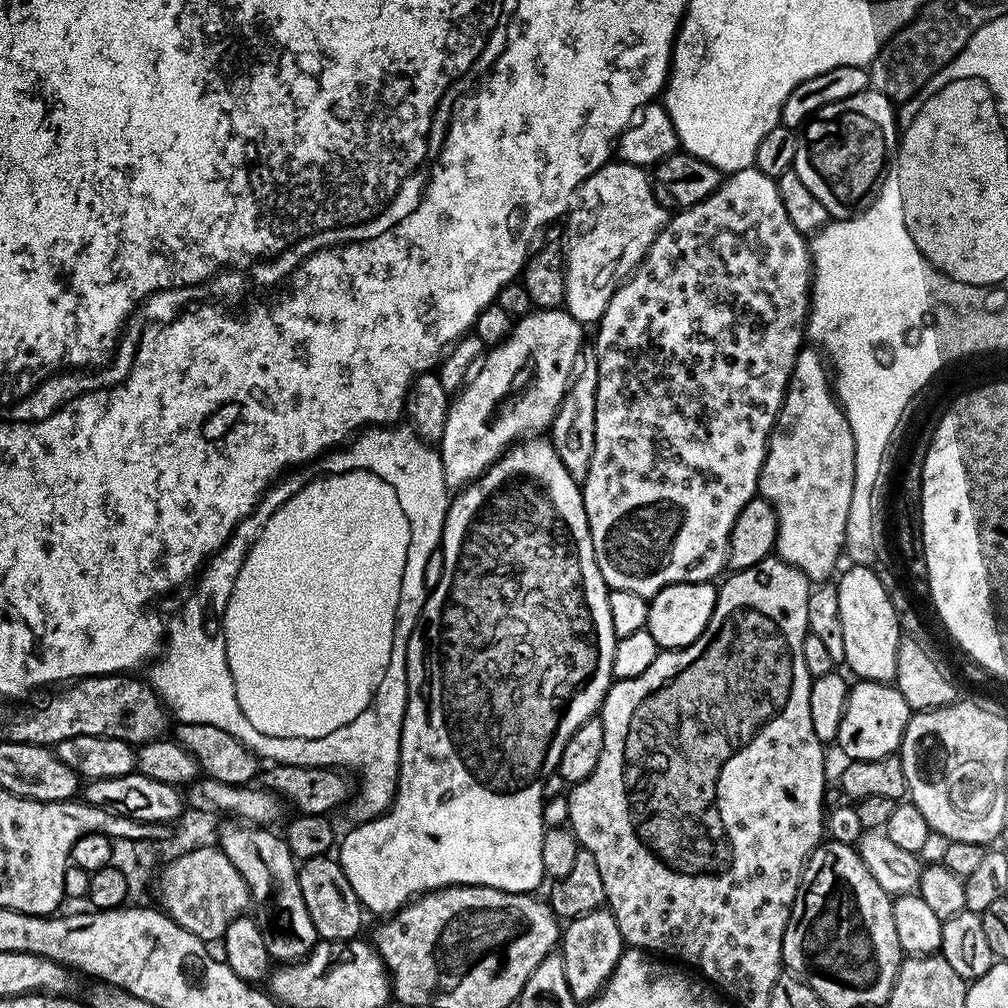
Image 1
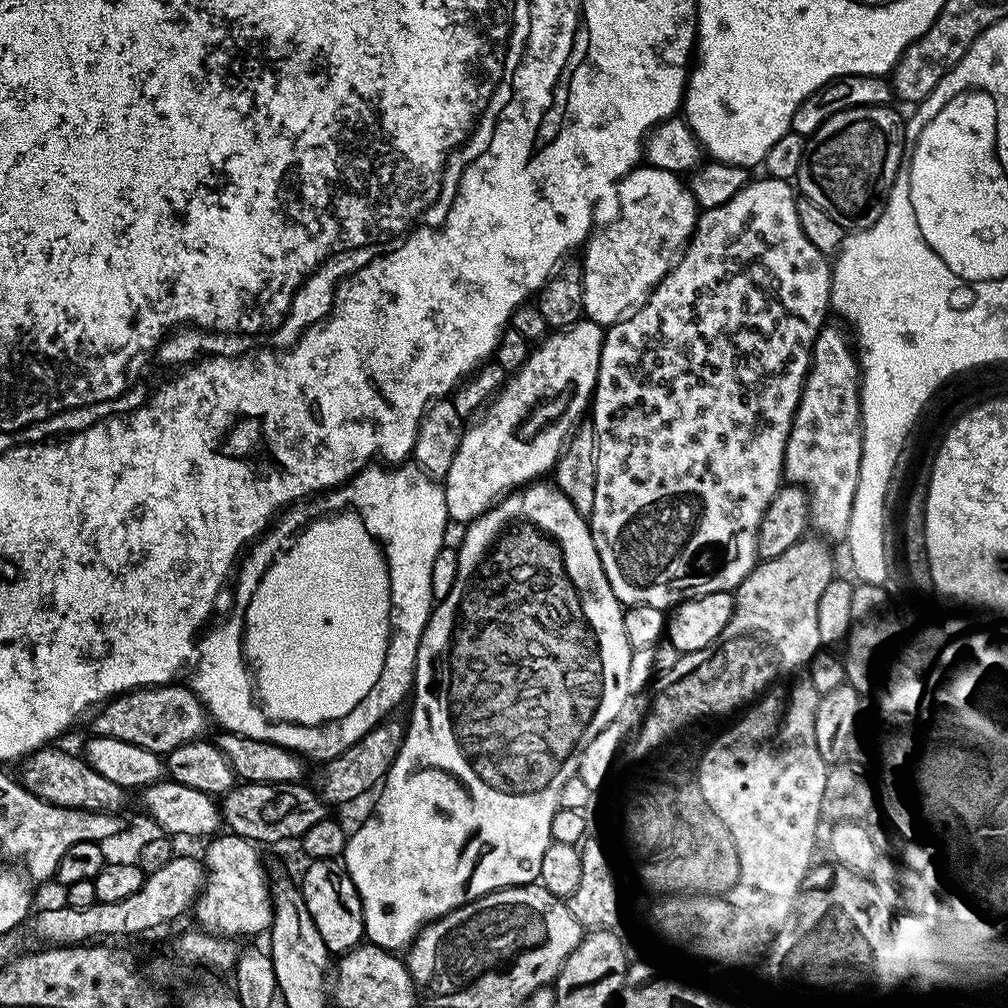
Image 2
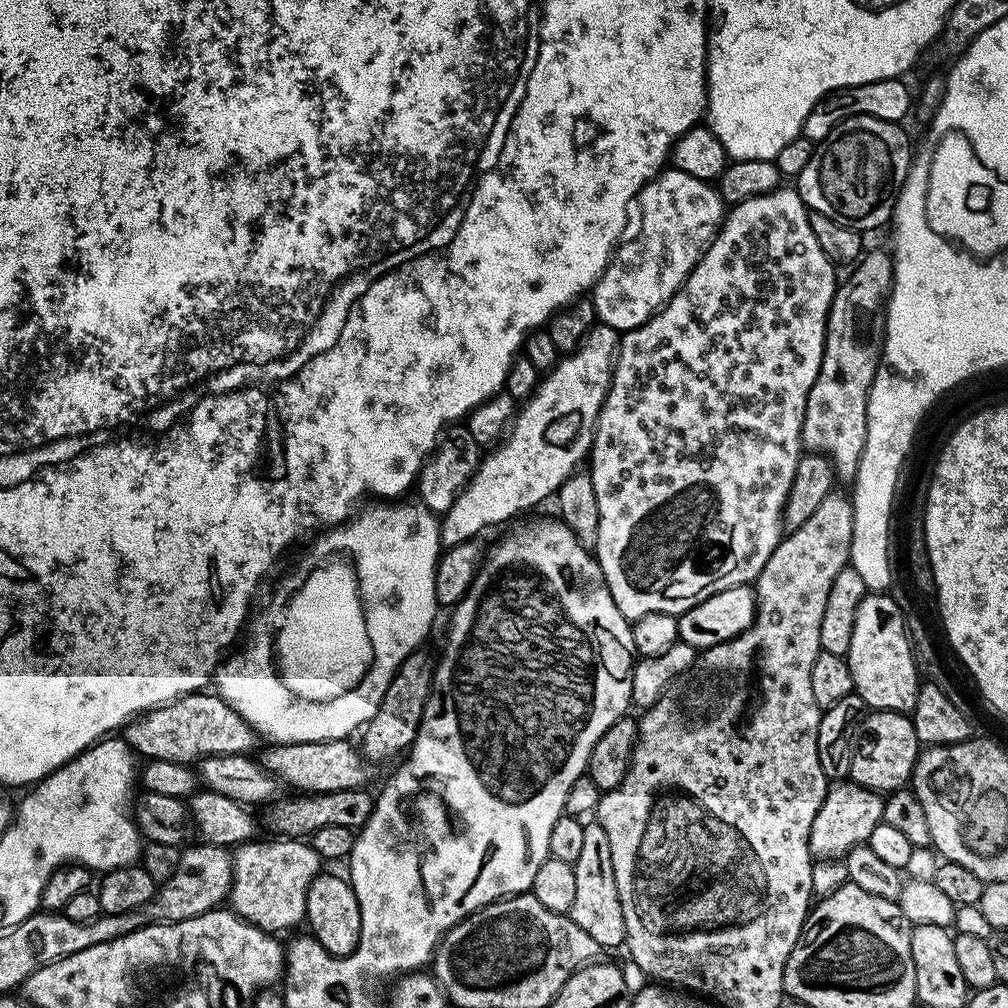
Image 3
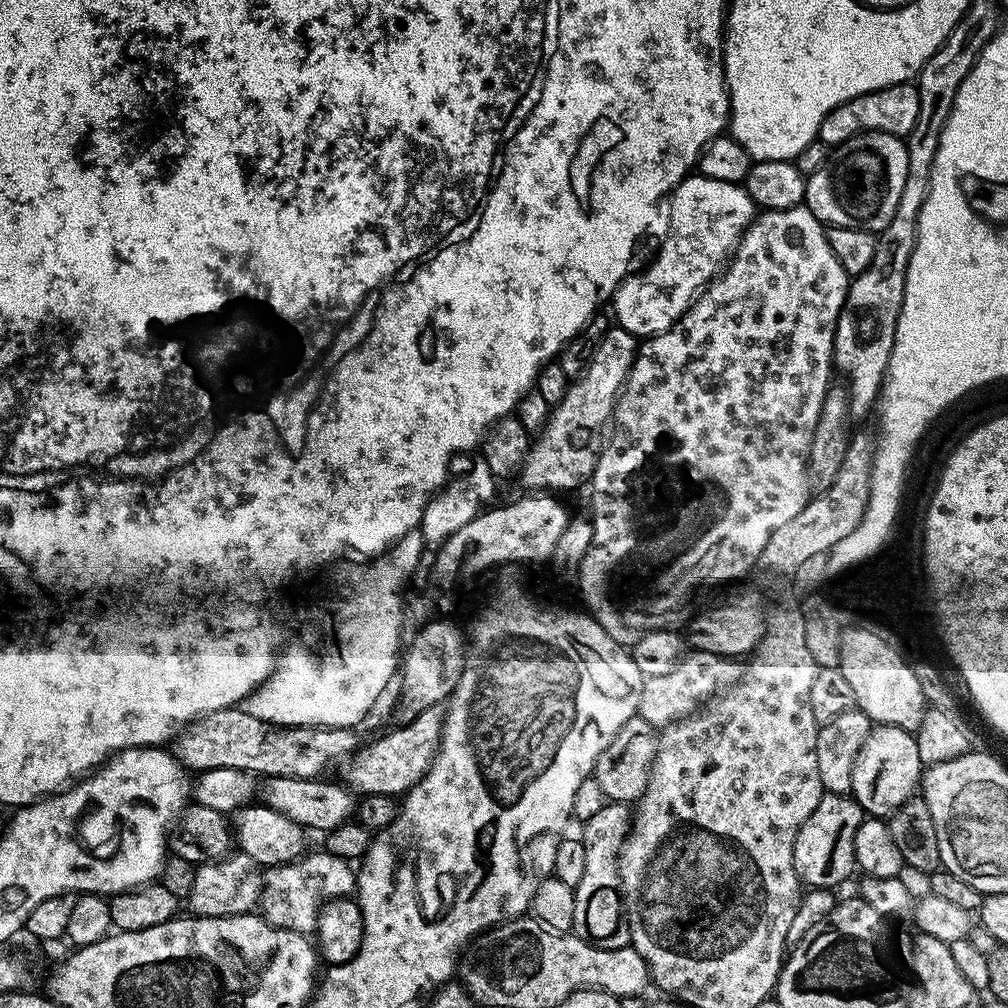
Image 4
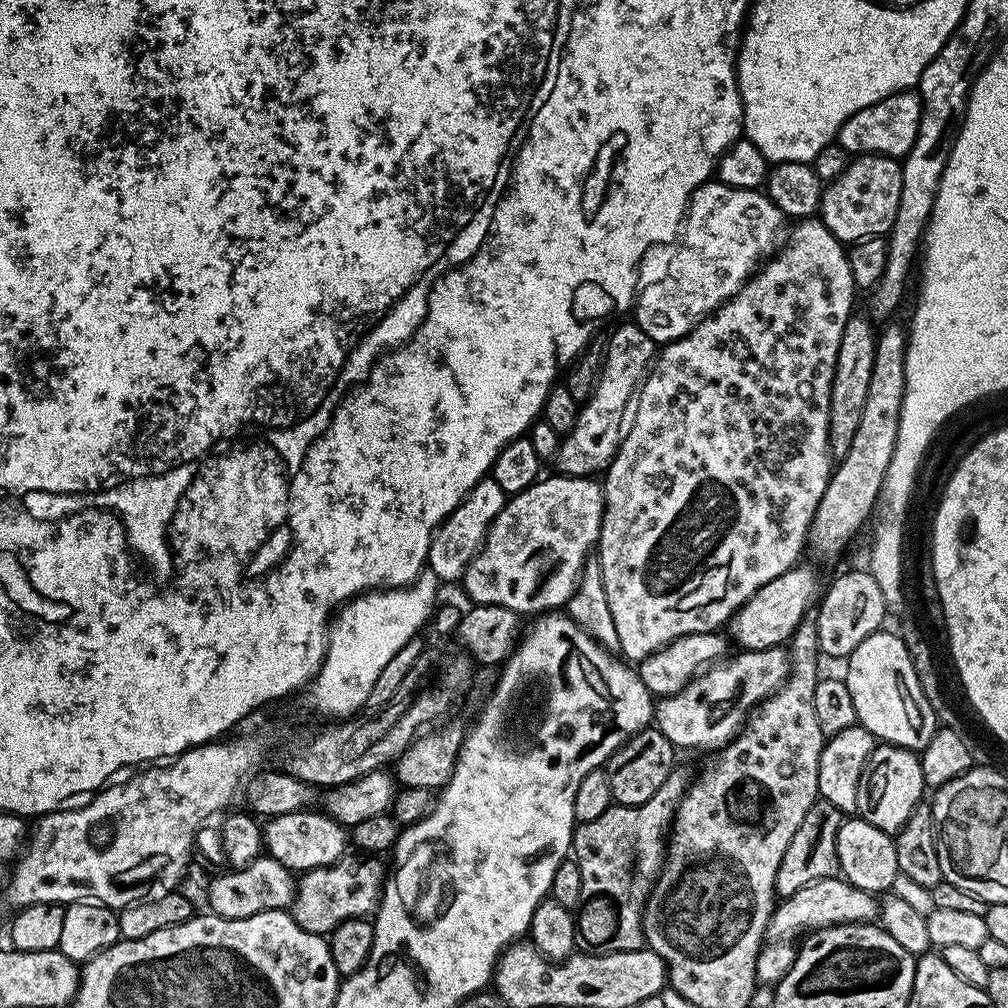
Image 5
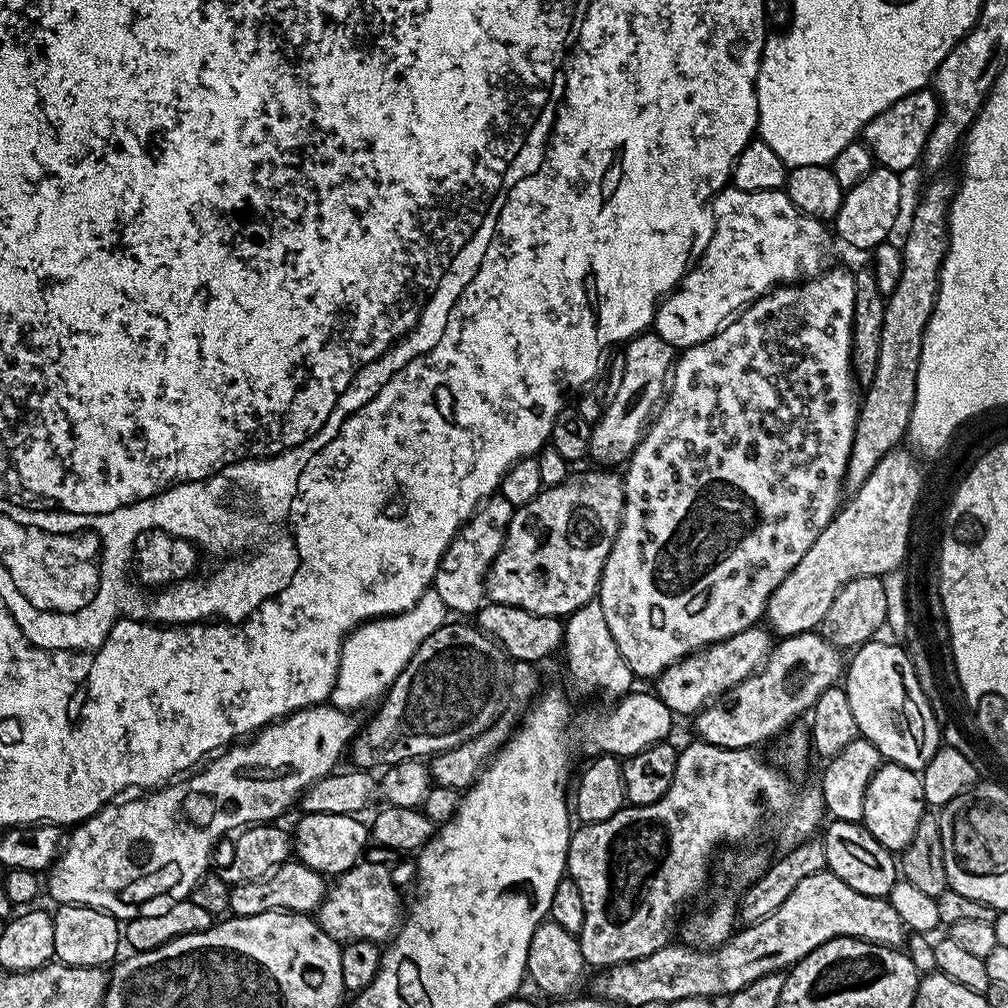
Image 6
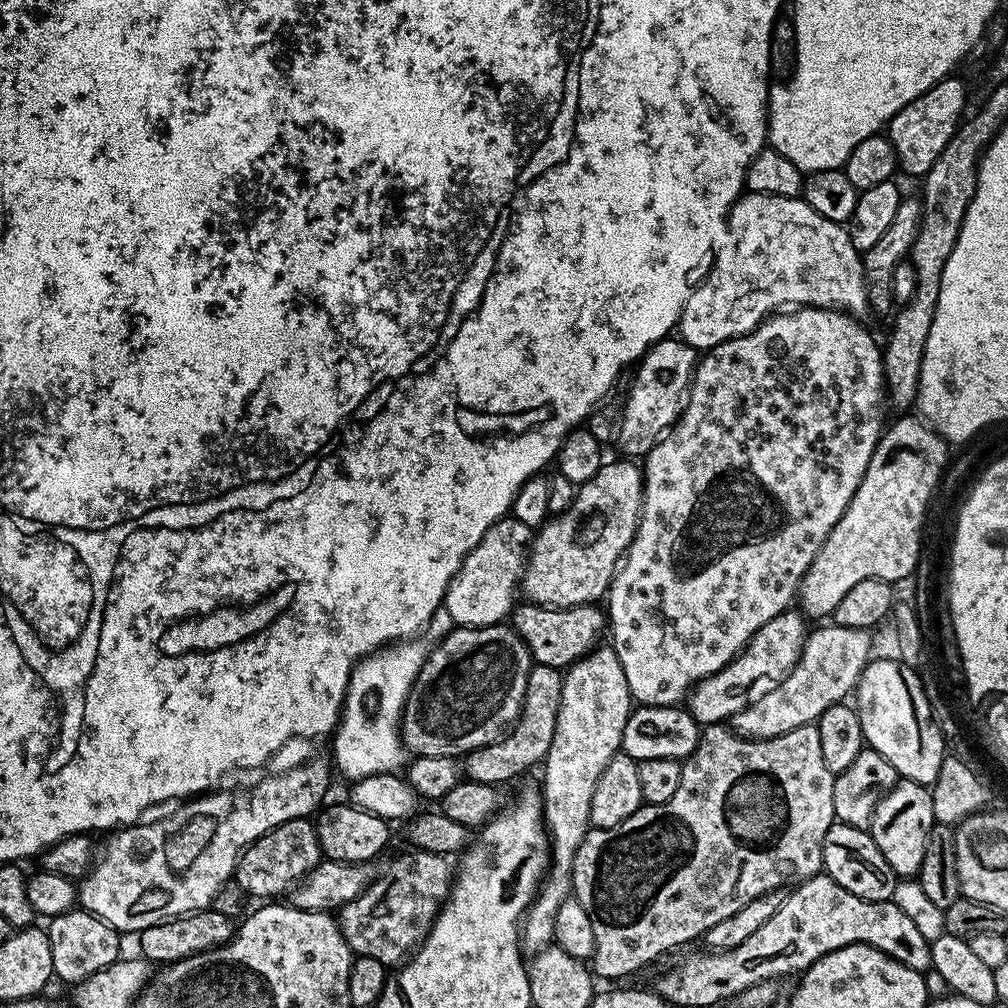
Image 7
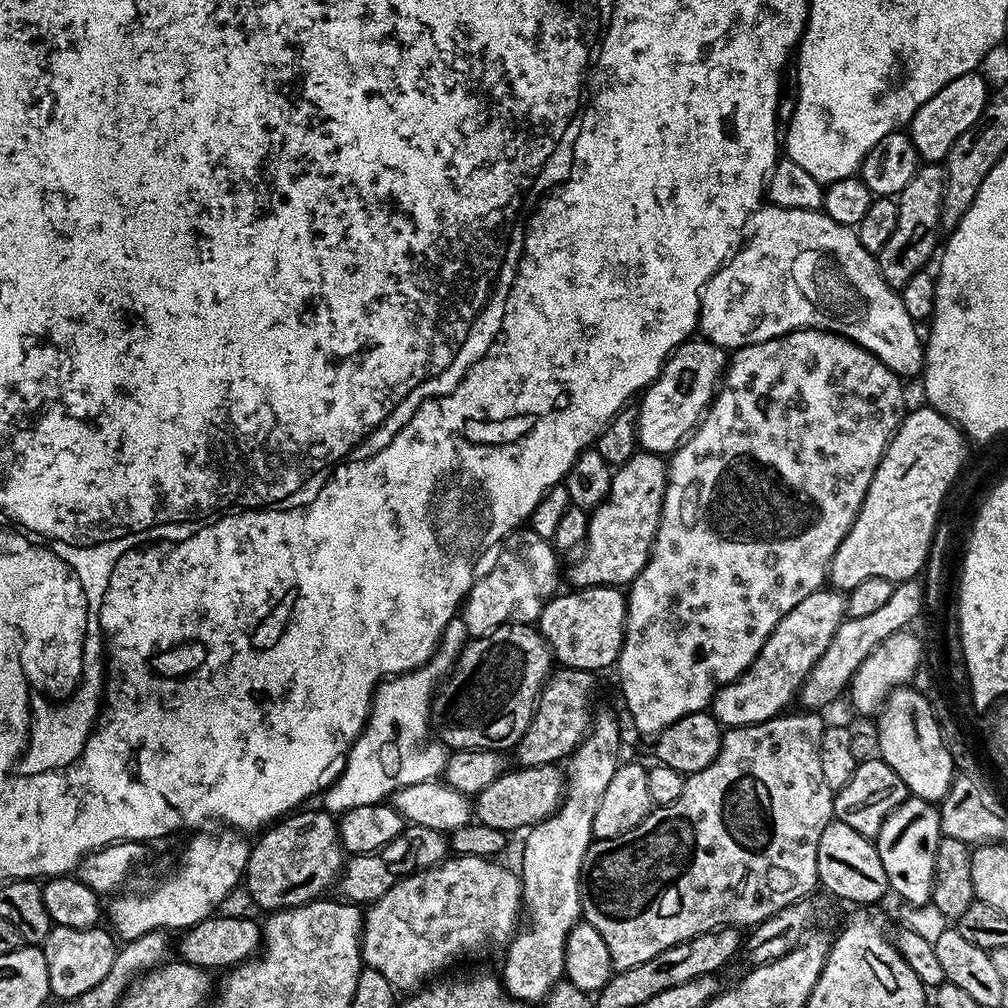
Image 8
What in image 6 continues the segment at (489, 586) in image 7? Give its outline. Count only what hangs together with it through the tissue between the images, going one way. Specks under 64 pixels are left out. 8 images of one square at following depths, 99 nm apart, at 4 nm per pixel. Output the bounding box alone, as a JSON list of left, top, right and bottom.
[434,494,514,614]

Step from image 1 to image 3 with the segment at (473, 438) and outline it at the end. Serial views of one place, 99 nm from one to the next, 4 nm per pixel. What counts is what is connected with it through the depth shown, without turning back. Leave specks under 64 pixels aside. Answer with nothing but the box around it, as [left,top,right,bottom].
[440,322,621,549]

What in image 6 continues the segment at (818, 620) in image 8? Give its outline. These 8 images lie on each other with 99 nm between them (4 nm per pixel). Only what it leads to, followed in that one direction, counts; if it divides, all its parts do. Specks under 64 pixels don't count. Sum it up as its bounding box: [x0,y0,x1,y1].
[655,626,774,717]

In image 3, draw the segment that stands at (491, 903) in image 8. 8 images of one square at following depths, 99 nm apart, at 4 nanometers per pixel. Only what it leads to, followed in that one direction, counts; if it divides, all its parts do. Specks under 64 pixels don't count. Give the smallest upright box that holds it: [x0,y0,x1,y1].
[230,838,322,934]

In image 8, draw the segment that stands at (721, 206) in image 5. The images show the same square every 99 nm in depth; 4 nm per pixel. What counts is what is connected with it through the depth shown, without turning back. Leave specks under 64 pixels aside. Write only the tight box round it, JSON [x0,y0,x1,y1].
[698,204,925,378]

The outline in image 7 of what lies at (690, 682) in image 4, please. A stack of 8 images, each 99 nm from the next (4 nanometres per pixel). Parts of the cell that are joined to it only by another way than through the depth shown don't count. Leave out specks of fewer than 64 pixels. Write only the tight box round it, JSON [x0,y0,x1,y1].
[730,622,873,740]

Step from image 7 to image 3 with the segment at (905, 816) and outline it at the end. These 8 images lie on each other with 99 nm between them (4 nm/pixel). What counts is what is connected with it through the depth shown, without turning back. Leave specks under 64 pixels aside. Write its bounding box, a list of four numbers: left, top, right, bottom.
[851,710,922,794]

